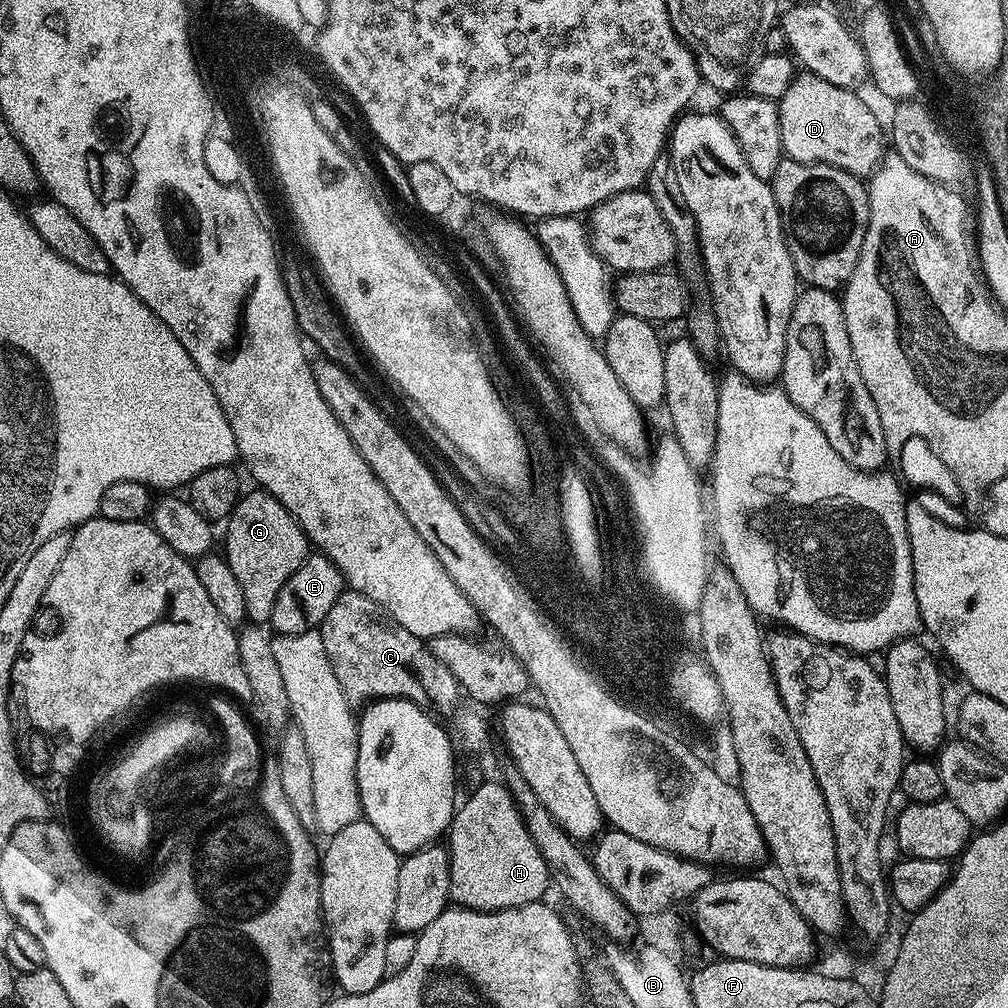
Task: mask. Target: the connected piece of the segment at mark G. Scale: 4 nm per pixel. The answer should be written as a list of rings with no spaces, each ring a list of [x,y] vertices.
[[[263,490],[255,491],[245,491],[228,513],[222,555],[234,578],[238,578],[238,586],[242,586],[242,598],[246,598],[245,617],[253,624],[264,626],[274,610],[278,590],[282,590],[286,578],[290,578],[290,574],[294,574],[294,570],[298,570],[310,555],[310,541],[278,498]]]

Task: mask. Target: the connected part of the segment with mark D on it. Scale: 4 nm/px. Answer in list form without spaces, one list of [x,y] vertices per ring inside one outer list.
[[[807,70],[801,73],[801,76],[800,73],[793,75],[792,84],[778,101],[780,146],[783,155],[803,164],[829,164],[854,176],[871,177],[886,155],[886,132],[883,127],[880,129],[879,118],[868,109],[868,104],[859,96],[859,91],[834,86],[834,82],[826,82],[826,78],[818,78]]]

